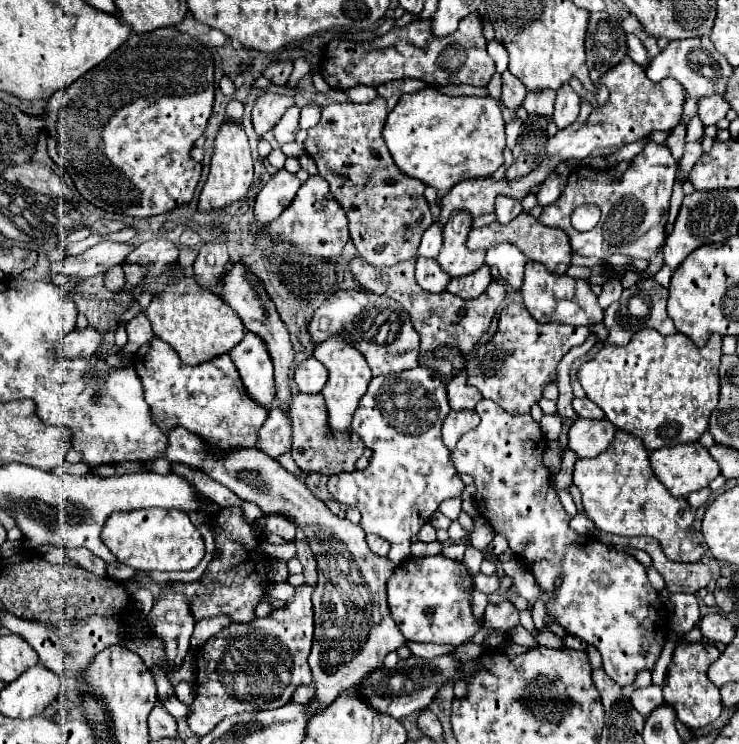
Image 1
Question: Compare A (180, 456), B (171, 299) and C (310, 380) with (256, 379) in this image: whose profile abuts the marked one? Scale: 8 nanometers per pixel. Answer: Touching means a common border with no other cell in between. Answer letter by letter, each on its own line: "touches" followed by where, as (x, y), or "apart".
A: apart
B: touches (237, 343)
C: apart

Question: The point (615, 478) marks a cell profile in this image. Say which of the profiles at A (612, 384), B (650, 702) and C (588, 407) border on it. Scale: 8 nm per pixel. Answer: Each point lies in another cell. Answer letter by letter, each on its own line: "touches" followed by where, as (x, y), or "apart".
A: touches (635, 436)
B: apart
C: apart

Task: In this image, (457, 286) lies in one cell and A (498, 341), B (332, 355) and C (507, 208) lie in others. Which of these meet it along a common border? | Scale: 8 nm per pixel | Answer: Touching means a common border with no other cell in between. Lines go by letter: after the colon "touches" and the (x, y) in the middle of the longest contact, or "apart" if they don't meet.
A: apart
B: apart
C: apart

